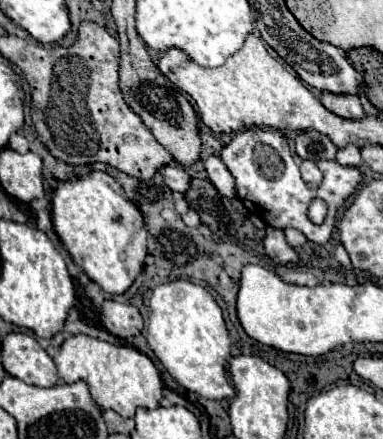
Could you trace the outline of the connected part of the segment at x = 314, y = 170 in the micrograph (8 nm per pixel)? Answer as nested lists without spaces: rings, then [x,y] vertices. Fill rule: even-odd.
[[[302,161],[300,163],[300,173],[302,173],[302,179],[304,179],[304,183],[308,185],[308,187],[312,187],[312,189],[316,189],[320,183],[322,183],[322,173],[320,173],[320,169],[316,167],[316,163],[314,161]]]

